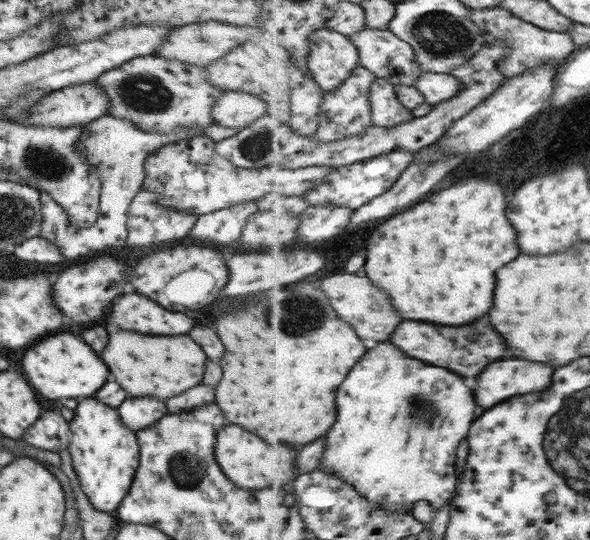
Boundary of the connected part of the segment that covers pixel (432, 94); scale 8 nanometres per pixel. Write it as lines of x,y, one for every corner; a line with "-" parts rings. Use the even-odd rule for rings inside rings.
423,72
415,81
414,87
425,96
427,103
434,107
443,101
454,99
463,85
450,73

